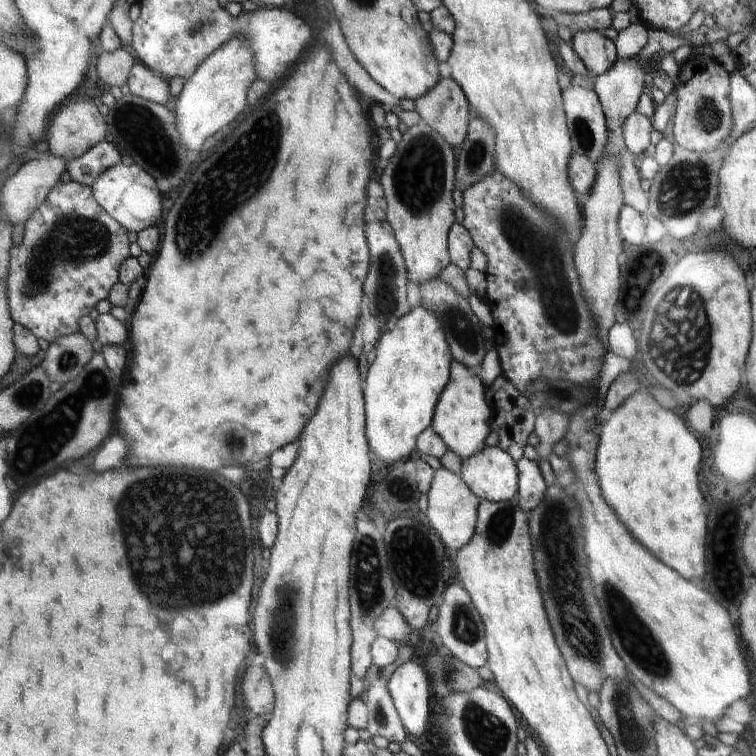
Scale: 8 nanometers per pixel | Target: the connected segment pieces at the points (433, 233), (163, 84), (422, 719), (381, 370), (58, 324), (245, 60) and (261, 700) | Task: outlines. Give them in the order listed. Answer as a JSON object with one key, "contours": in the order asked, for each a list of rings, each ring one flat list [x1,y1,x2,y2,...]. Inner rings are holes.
{"contours":[[[423,121,408,126,401,136,402,142,396,143,396,152,380,182,387,202,386,220,392,225,408,280,418,285,436,278,450,264,446,238,454,224,452,190,457,162,452,146]],[[137,62,129,80,131,92,164,106,170,96,169,80,159,72,150,70,147,64]],[[409,660,394,670,387,687,404,730,420,738,430,724,428,674]],[[422,304,397,320,393,330,383,331,365,382,366,436,374,455,386,465,406,458,425,428,432,426,437,403,450,381,450,348,438,318]],[[62,182,50,193,48,200,34,212,26,224,23,241,12,249,9,294,16,323,24,324,40,340,56,343,64,336,81,332,81,320,92,314,121,281,121,268,132,257,129,229,120,224,96,200,93,186,80,182]],[[242,38,230,40,230,43,224,44,201,63,194,74,186,79,182,91,175,97,176,130,182,146,188,152,200,152,206,138,232,124,246,108,246,96,249,96,246,92,249,92,250,85,256,79,250,42]],[[250,666,244,682,244,704,256,716,269,718,274,710,275,694,270,676,263,666]]]}

